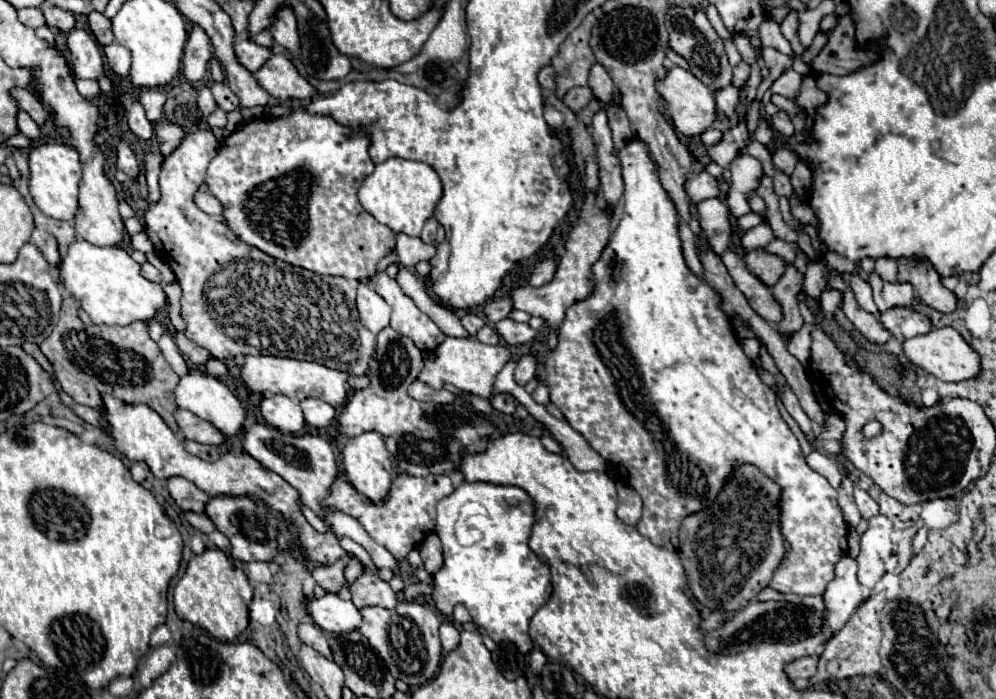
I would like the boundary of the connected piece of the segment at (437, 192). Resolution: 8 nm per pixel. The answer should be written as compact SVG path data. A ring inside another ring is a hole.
M393 157L375 165L375 171L365 177L357 195L363 209L369 211L379 223L387 225L395 233L417 237L441 197L441 179L427 163Z

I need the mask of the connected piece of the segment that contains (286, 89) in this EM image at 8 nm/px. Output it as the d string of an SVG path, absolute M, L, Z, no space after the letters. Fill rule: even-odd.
M271 55L269 63L265 63L261 71L255 71L253 77L261 89L279 101L309 99L315 95L315 89L297 73L295 65L285 55Z

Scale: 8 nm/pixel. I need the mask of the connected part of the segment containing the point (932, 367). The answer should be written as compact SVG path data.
M953 327L933 329L925 335L915 335L911 339L905 339L903 353L913 365L925 369L927 373L935 375L941 381L963 381L979 373L979 355L963 341L963 337Z

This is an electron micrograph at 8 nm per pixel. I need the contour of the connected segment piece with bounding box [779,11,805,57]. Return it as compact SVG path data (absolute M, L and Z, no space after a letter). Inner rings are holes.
M789 11L787 17L783 19L783 23L779 25L781 27L781 33L783 37L791 43L791 49L797 57L801 57L805 53L805 47L801 45L799 37L797 37L797 25L799 25L799 13L797 11Z

